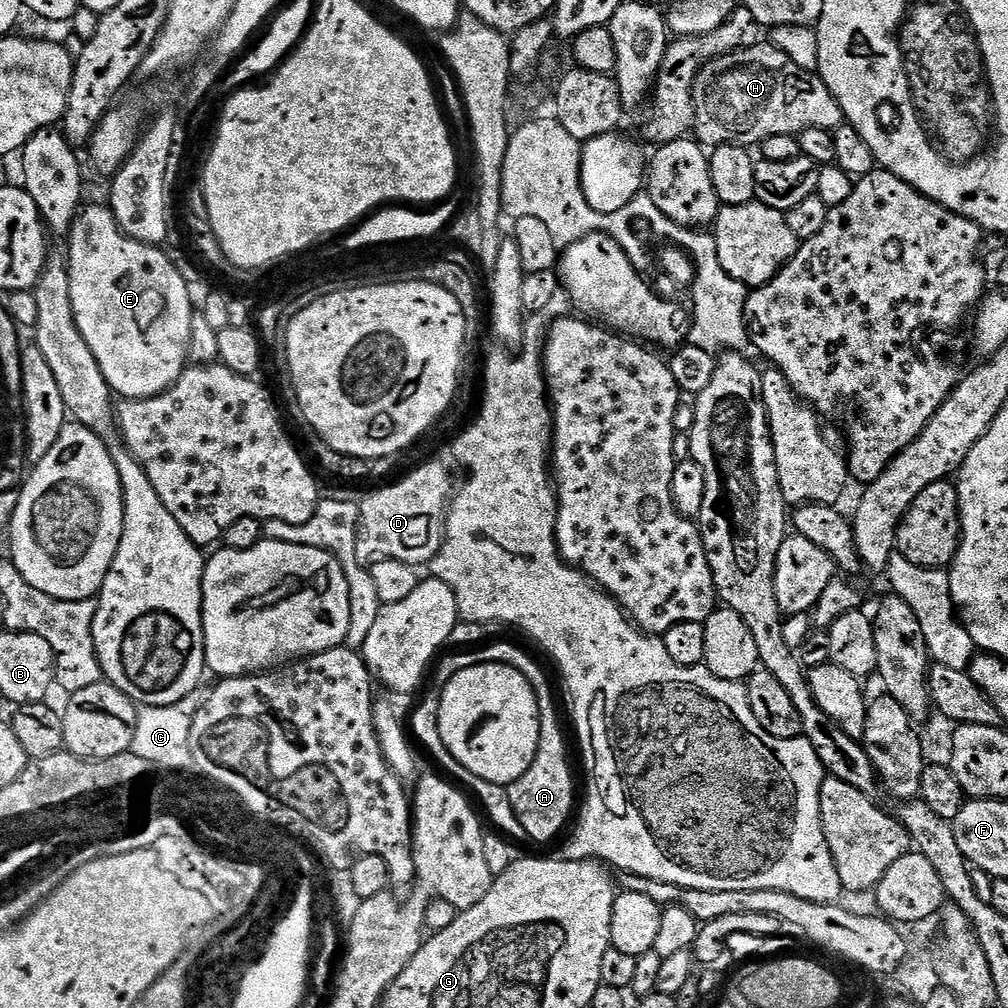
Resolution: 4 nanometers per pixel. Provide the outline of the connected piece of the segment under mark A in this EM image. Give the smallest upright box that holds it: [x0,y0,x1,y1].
[507,716,576,844]

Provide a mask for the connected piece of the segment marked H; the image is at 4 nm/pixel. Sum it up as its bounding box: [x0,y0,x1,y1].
[690,42,845,149]

